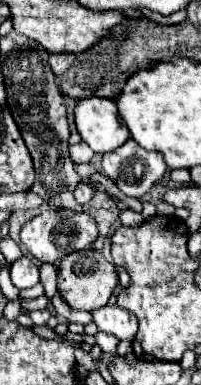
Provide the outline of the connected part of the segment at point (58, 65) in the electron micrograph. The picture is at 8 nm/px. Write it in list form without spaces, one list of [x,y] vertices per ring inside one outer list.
[[[51,54],[49,56],[49,64],[51,64],[51,70],[55,72],[55,76],[61,76],[63,72],[67,72],[67,68],[73,64],[75,60],[75,54]]]

